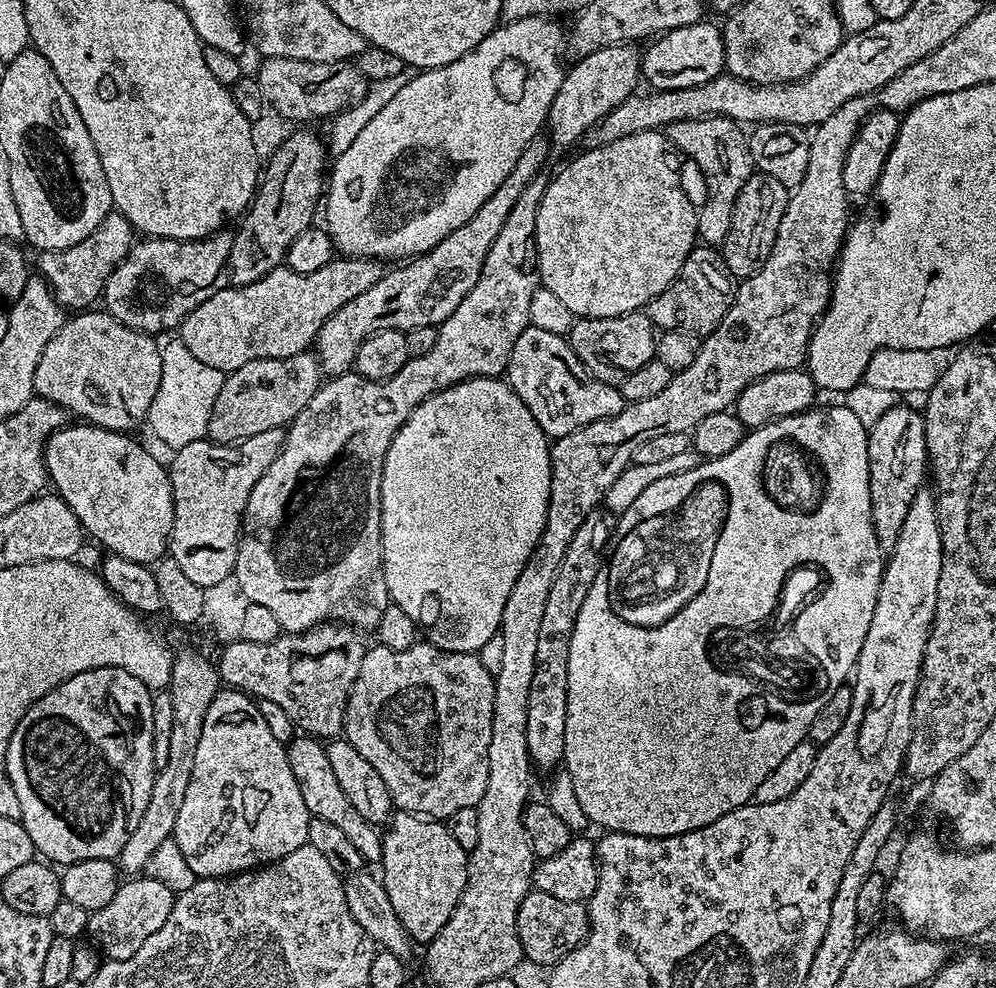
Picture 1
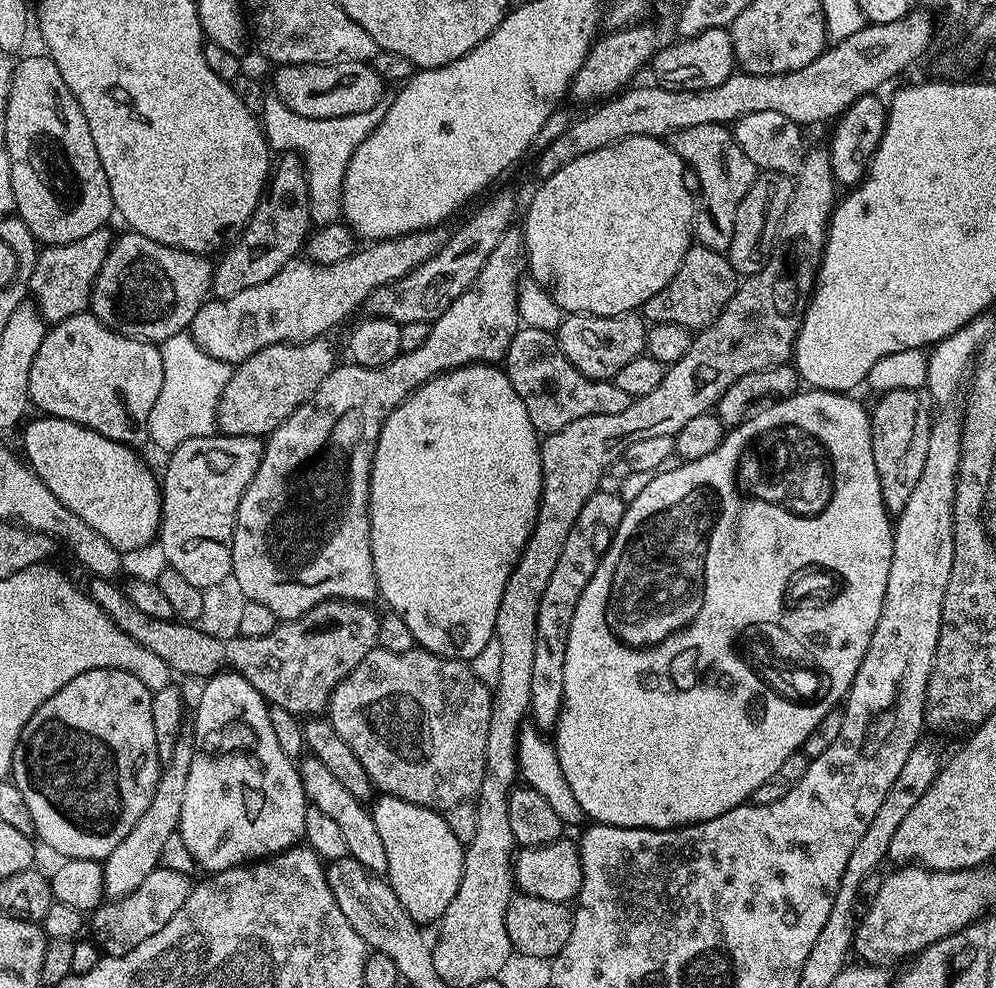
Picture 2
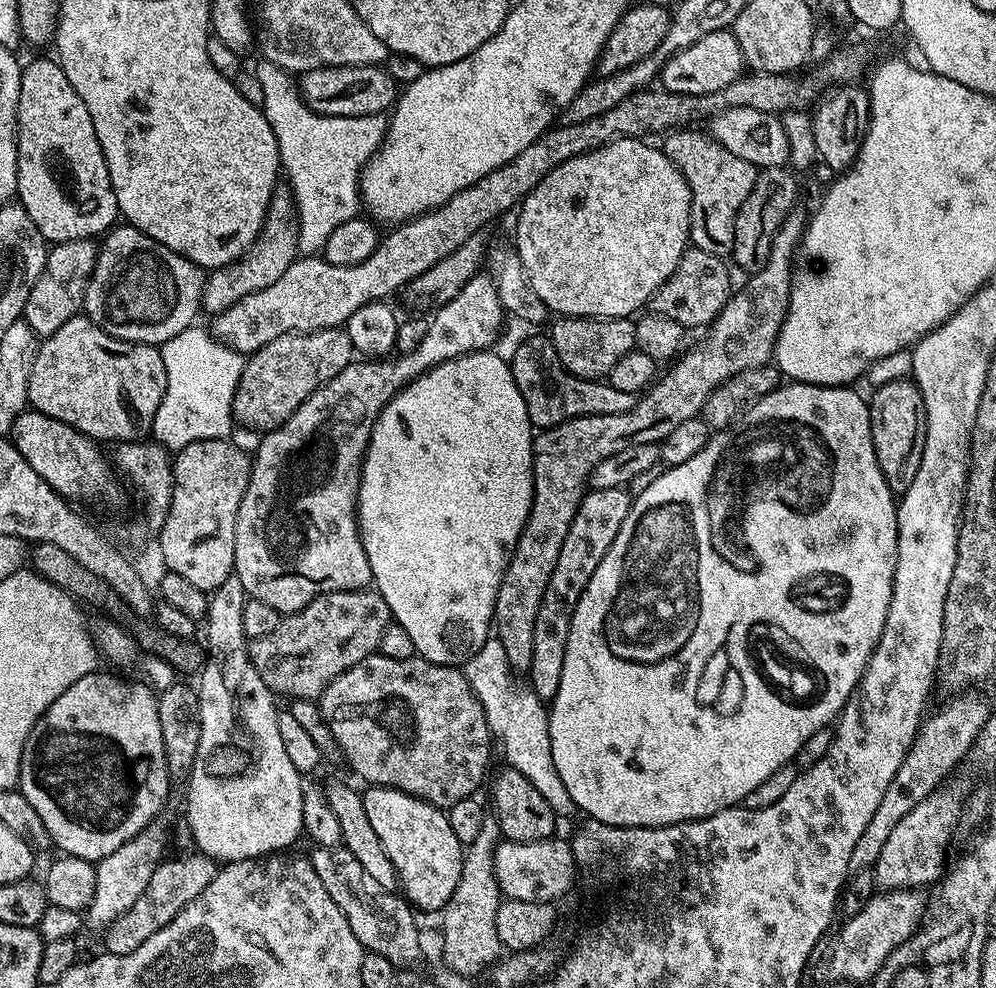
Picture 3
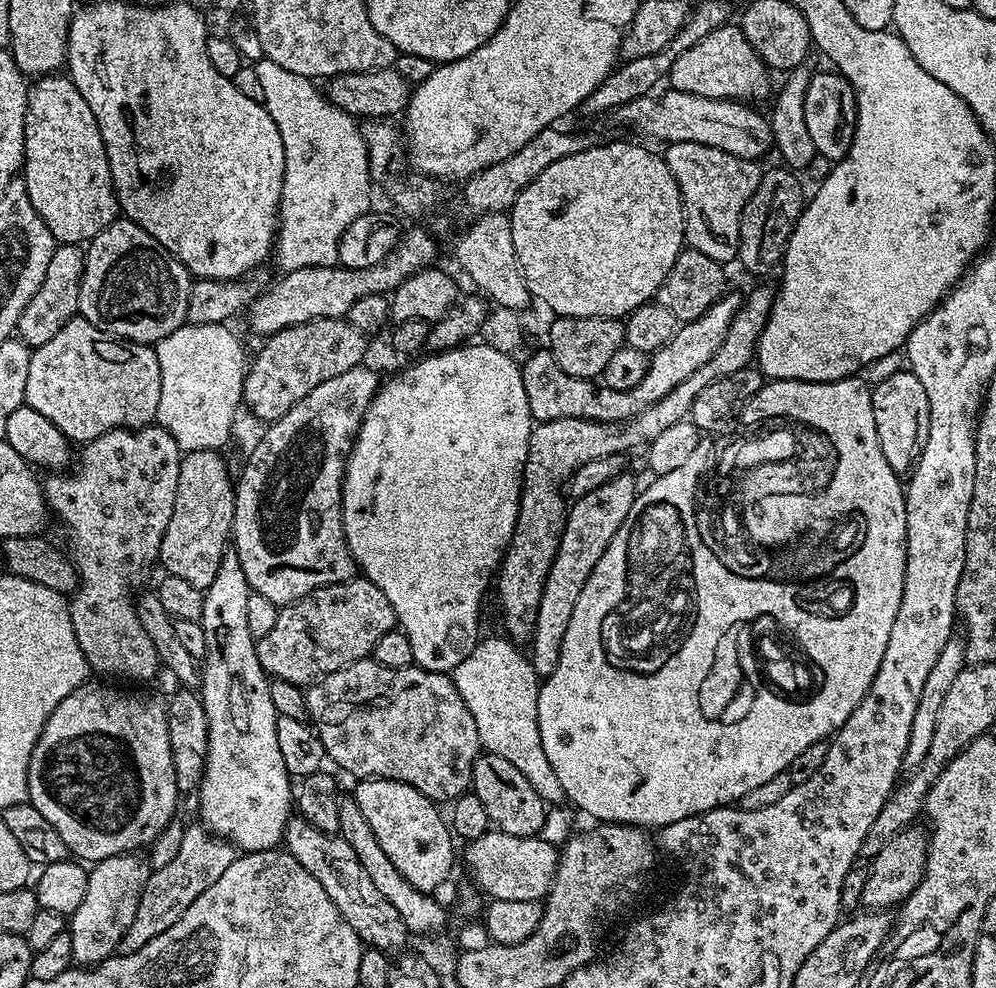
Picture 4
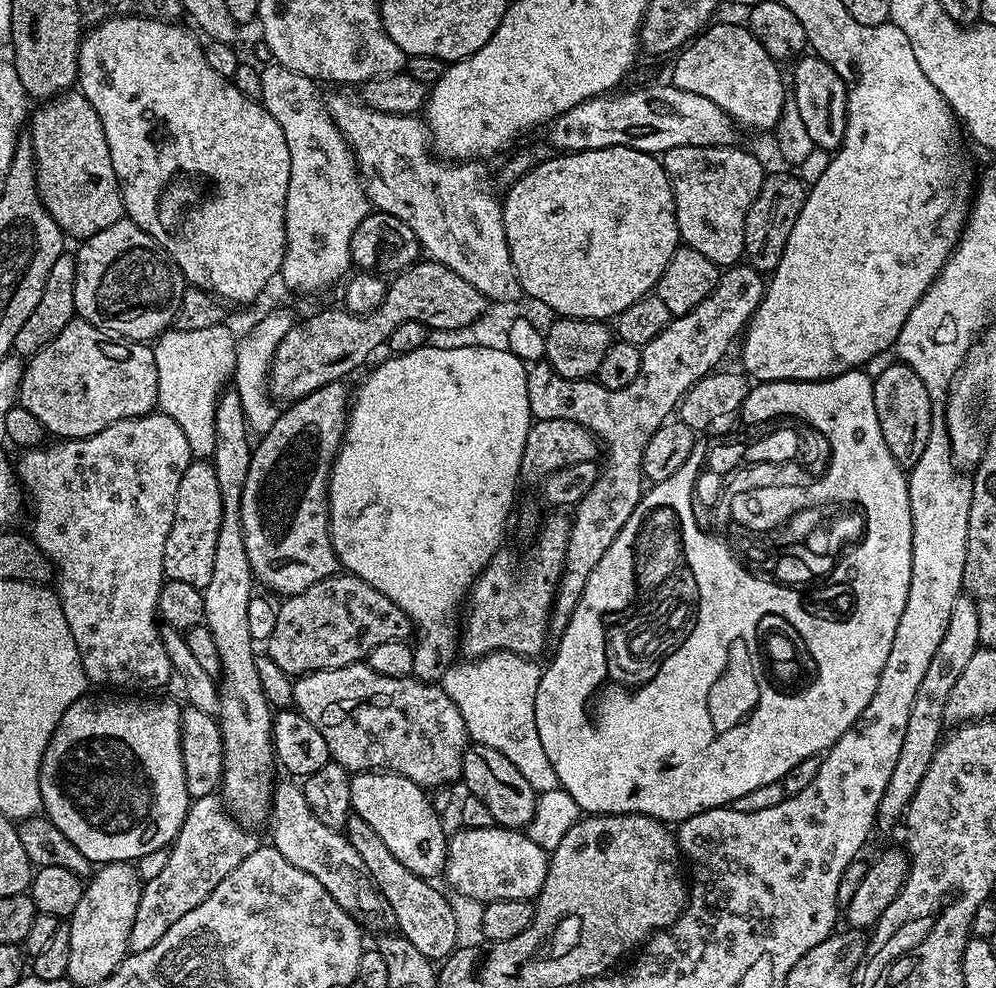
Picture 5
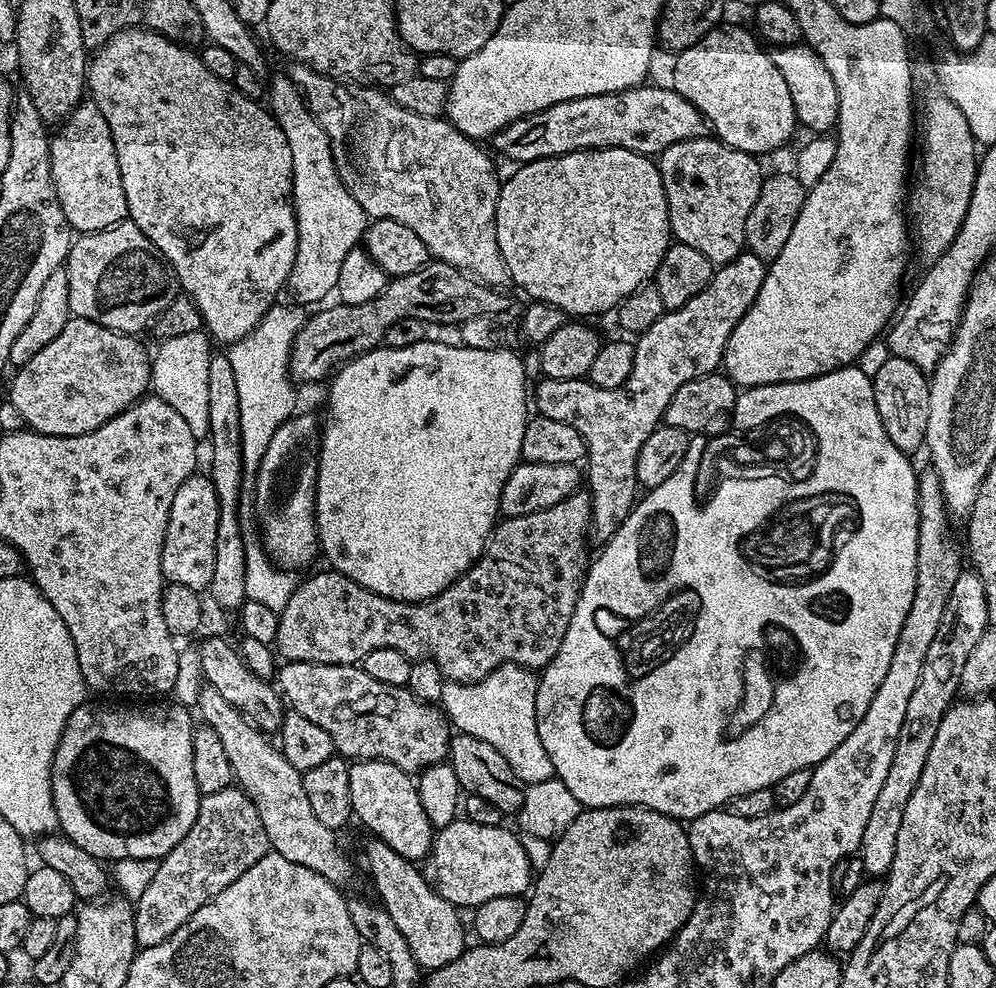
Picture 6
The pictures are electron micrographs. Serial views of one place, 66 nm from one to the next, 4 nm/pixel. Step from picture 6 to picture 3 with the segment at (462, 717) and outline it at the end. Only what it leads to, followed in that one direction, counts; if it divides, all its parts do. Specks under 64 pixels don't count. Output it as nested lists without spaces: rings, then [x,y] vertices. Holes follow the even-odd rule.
[[[490,638],[482,646],[482,650],[478,650],[478,654],[474,654],[474,658],[470,658],[462,666],[462,671],[466,682],[470,682],[470,690],[478,698],[478,702],[482,706],[482,710],[486,716],[488,728],[492,731],[495,743],[504,751],[507,767],[518,770],[518,774],[522,774],[522,778],[526,778],[526,782],[530,782],[530,786],[534,786],[534,790],[538,790],[538,794],[542,794],[542,798],[546,798],[546,802],[552,807],[552,811],[557,817],[577,815],[578,809],[574,798],[570,798],[570,793],[566,791],[566,786],[562,782],[562,778],[558,775],[558,770],[554,770],[554,754],[550,754],[550,730],[548,729],[548,708],[544,706],[536,706],[540,708],[524,708],[530,701],[527,691],[524,692],[520,688],[516,688],[514,673],[510,662],[506,656],[506,650],[502,650],[502,642],[498,642],[495,638]]]

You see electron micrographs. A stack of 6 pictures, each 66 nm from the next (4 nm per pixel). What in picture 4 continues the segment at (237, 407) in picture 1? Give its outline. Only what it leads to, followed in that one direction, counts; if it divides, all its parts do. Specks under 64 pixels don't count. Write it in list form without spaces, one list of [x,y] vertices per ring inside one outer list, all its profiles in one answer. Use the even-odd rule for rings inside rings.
[[[347,319],[311,320],[298,326],[284,328],[267,337],[256,357],[251,357],[244,374],[245,409],[249,408],[258,419],[271,422],[282,418],[314,386],[346,374],[346,370],[359,368],[365,363],[364,351],[368,348],[369,337],[359,332]]]

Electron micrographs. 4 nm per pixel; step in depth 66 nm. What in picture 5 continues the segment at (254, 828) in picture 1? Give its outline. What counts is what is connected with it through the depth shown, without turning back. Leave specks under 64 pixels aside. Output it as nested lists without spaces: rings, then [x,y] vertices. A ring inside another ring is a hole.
[[[227,387],[220,393],[215,408],[215,440],[210,463],[215,470],[218,481],[219,494],[222,495],[222,522],[219,523],[218,546],[214,546],[214,570],[210,570],[210,582],[202,589],[204,594],[204,623],[210,634],[214,636],[214,646],[218,646],[220,659],[220,675],[218,689],[220,692],[220,710],[218,719],[224,743],[224,779],[222,781],[222,796],[227,807],[245,825],[257,826],[269,819],[272,806],[272,766],[274,768],[274,753],[272,740],[272,722],[274,709],[269,704],[266,694],[262,690],[262,682],[258,678],[256,665],[257,649],[250,638],[250,618],[246,609],[250,607],[250,598],[254,595],[254,577],[250,558],[246,558],[246,538],[241,526],[241,498],[242,487],[246,484],[247,471],[252,457],[252,438],[249,438],[250,425],[242,410],[241,399],[235,387]]]

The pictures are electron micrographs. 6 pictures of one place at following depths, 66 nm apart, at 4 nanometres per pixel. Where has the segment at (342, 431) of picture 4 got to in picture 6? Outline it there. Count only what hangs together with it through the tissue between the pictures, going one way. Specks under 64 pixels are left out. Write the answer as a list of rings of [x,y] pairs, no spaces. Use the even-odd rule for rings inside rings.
[[[301,411],[284,422],[270,440],[266,454],[262,456],[260,467],[255,469],[256,476],[256,520],[260,523],[260,536],[265,552],[277,568],[297,570],[311,569],[316,556],[321,555],[320,539],[316,529],[316,462],[322,435],[321,425],[310,413]]]

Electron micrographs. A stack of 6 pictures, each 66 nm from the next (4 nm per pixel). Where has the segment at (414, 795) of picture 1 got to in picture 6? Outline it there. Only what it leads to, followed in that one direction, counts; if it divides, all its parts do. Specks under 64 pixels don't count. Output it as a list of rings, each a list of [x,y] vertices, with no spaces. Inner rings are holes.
[[[290,660],[278,668],[279,691],[287,707],[308,718],[330,734],[339,755],[349,762],[357,760],[385,760],[409,774],[419,774],[426,768],[445,763],[449,759],[453,729],[450,721],[435,703],[419,700],[410,689],[386,686],[378,678],[370,678],[363,667],[354,664],[311,664]]]

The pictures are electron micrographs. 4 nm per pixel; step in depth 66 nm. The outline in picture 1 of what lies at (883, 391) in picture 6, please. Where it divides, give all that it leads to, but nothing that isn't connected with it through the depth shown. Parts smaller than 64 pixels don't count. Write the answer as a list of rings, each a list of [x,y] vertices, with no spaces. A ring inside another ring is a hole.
[[[895,406],[887,410],[886,414],[879,418],[878,422],[868,429],[868,461],[870,462],[870,504],[872,506],[872,521],[874,522],[874,532],[880,543],[881,550],[890,554],[896,546],[898,546],[898,536],[902,534],[902,526],[906,523],[906,514],[910,514],[910,506],[914,502],[914,498],[921,492],[922,485],[920,484],[926,480],[926,469],[929,467],[928,463],[928,447],[926,446],[926,430],[924,429],[924,417],[919,411],[916,412],[912,408],[902,408],[902,406]]]

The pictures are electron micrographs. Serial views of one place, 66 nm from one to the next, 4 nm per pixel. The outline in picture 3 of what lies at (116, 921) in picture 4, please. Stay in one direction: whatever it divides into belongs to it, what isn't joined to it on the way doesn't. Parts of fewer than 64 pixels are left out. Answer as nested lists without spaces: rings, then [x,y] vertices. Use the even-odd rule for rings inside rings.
[[[160,818],[153,820],[133,840],[122,842],[114,854],[106,854],[106,858],[96,864],[94,898],[86,909],[87,927],[89,924],[97,930],[109,928],[118,917],[126,914],[126,910],[130,910],[130,906],[134,906],[134,902],[138,902],[138,898],[142,898],[142,890],[146,890],[154,870],[165,859],[164,846],[170,842],[169,825],[162,821]]]

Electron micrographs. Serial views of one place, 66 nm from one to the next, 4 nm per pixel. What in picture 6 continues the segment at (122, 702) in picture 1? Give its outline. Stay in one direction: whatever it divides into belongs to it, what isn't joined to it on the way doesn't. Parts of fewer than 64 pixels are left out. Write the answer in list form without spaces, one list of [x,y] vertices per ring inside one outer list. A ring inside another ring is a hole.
[[[85,702],[77,706],[74,714],[70,714],[70,718],[66,722],[66,730],[62,730],[62,738],[58,742],[58,750],[54,754],[52,763],[52,797],[54,798],[54,810],[58,814],[60,823],[59,831],[67,836],[70,842],[82,846],[82,850],[86,850],[86,854],[94,854],[94,858],[98,858],[102,862],[159,861],[166,854],[170,854],[170,850],[174,850],[174,846],[178,846],[178,842],[182,842],[182,838],[186,838],[186,834],[190,834],[190,826],[194,826],[194,822],[198,818],[201,794],[198,790],[198,782],[194,782],[194,742],[192,741],[194,723],[192,724],[190,714],[192,712],[177,702],[160,703],[164,702],[148,702],[145,703],[148,704],[145,708],[115,708],[112,704]]]

